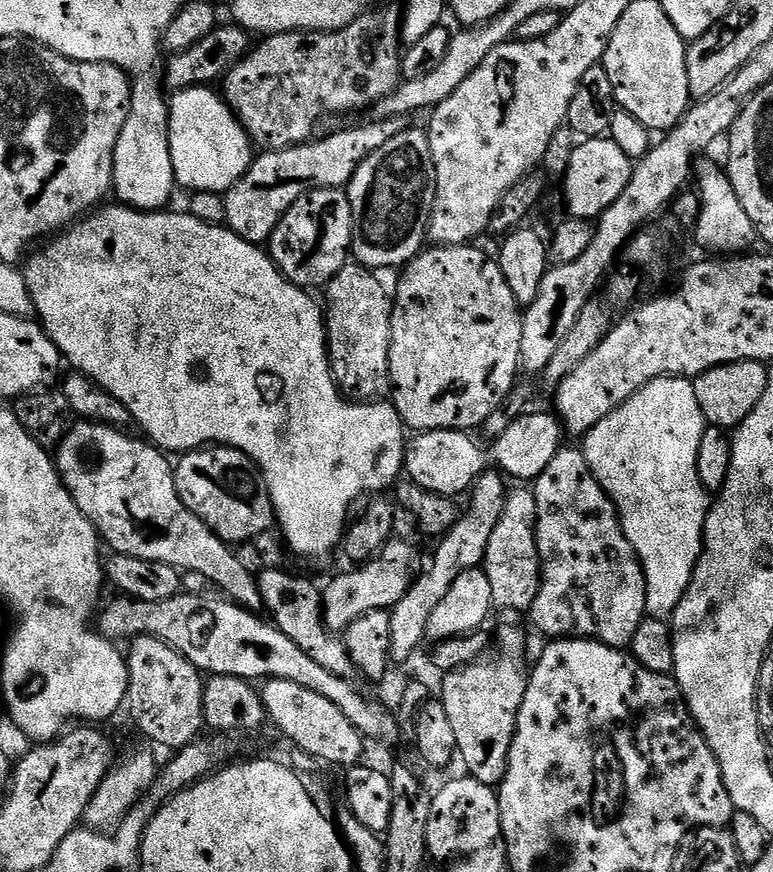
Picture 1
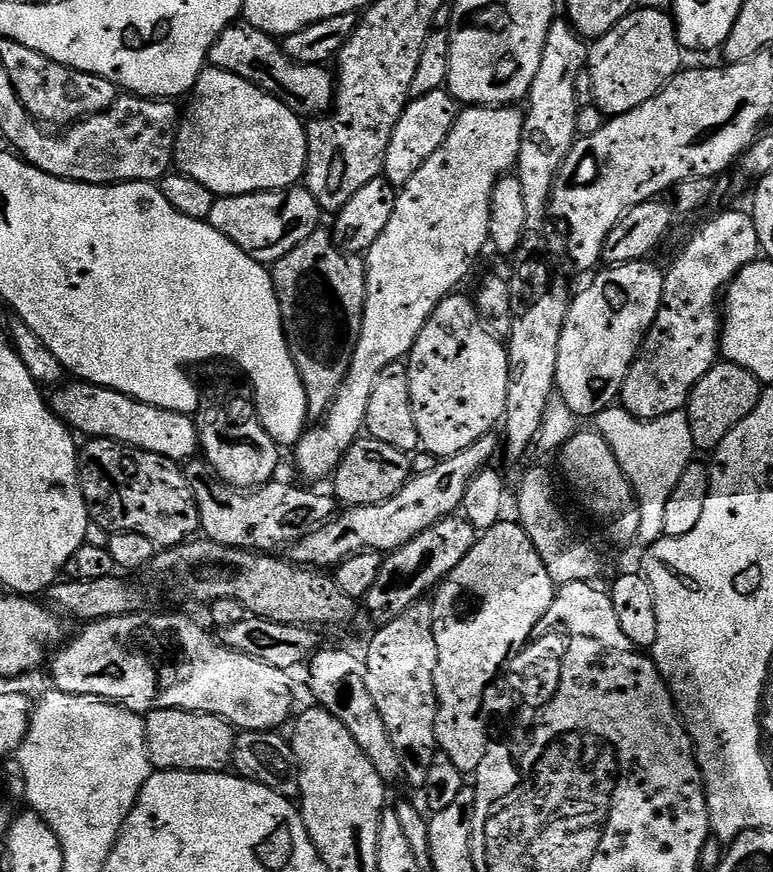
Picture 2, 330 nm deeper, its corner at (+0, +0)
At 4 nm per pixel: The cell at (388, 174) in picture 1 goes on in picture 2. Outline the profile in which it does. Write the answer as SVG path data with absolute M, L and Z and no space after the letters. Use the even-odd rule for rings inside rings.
M444 88L434 90L425 96L409 99L392 135L392 141L384 159L383 175L385 177L404 176L406 179L413 176L428 161L430 154L434 154L434 150L438 150L442 142L446 142L457 115L457 101L453 100L451 94Z

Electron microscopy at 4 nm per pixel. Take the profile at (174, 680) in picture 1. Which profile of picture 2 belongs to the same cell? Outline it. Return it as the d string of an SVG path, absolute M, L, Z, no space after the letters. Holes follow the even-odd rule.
M162 708L153 711L147 717L148 726L148 744L151 752L151 757L154 761L155 767L160 770L179 770L181 772L219 772L229 767L228 763L233 763L234 757L237 755L236 742L238 739L238 732L233 725L229 724L227 720L223 720L221 716L212 716L209 712L187 712L181 708Z

